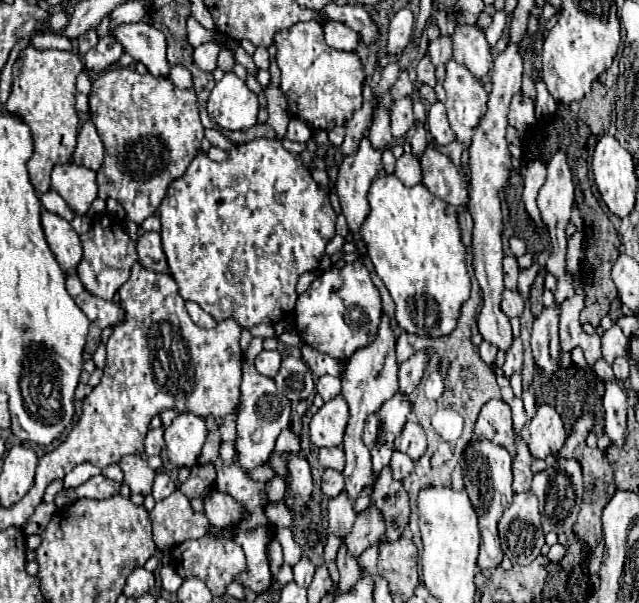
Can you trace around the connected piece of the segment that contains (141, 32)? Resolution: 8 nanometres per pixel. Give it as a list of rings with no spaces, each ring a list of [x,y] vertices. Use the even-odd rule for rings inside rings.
[[[138,21],[120,25],[112,33],[122,43],[124,51],[144,63],[154,77],[168,77],[170,65],[166,61],[166,39],[162,31],[148,21]]]

